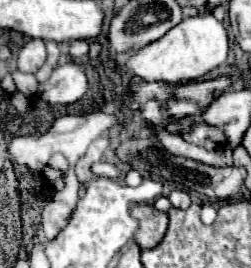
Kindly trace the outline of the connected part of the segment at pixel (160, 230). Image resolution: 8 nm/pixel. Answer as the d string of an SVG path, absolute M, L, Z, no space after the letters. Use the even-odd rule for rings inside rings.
M139 204L133 216L137 218L139 226L135 230L135 238L131 240L137 242L143 250L155 248L167 230L167 214L155 210L149 204Z

